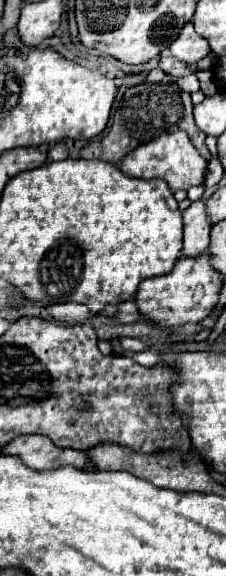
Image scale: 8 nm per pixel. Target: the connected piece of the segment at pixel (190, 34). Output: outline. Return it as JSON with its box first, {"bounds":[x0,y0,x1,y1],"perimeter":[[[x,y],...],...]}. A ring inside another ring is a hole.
{"bounds":[170,22,210,64],"perimeter":[[[188,22],[188,24],[182,28],[182,32],[178,34],[178,38],[170,44],[170,54],[172,54],[174,58],[186,62],[186,64],[196,64],[196,62],[198,62],[200,58],[204,58],[208,52],[210,52],[208,42],[194,32],[192,22]]]}

